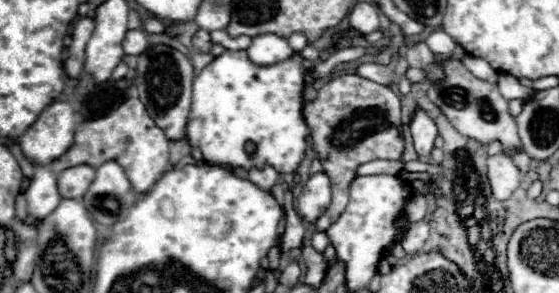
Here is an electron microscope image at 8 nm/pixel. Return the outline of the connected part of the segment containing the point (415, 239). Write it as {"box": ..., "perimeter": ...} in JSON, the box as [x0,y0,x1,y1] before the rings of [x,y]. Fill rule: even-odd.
{"box":[401,221,429,253],"perimeter":[[[419,221],[419,223],[411,223],[403,227],[403,239],[401,245],[405,249],[405,253],[419,253],[423,249],[423,243],[429,237],[429,223],[427,221]]]}

